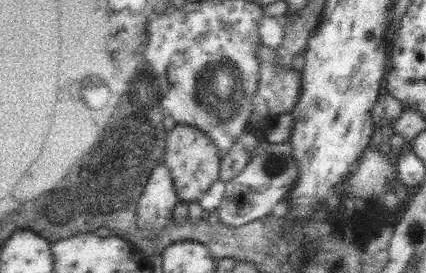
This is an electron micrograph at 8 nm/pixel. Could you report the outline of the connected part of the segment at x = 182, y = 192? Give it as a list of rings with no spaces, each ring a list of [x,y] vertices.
[[[178,123],[166,134],[166,137],[166,149],[162,154],[164,155],[162,161],[170,170],[177,198],[185,203],[199,201],[214,181],[219,179],[222,159],[218,153],[218,146],[198,128],[182,123]]]

